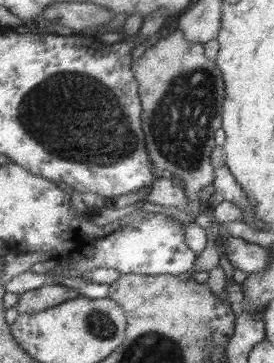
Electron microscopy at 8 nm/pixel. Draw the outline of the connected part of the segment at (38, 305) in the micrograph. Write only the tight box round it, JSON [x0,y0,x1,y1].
[16,283,79,314]

